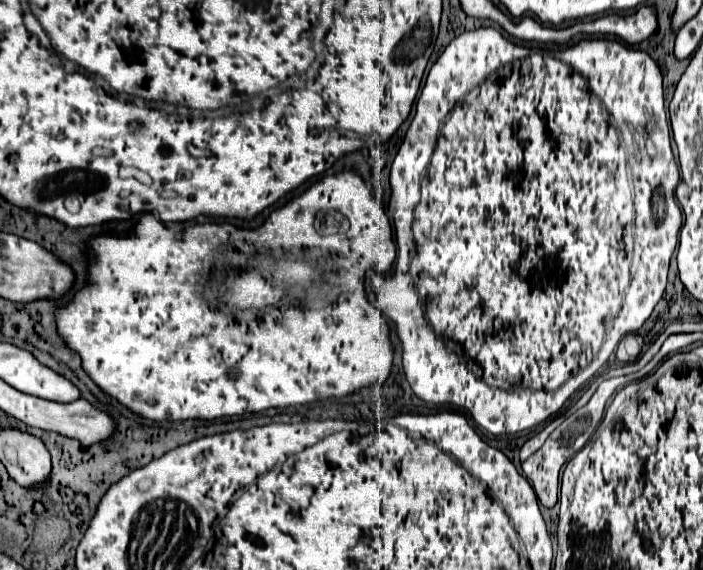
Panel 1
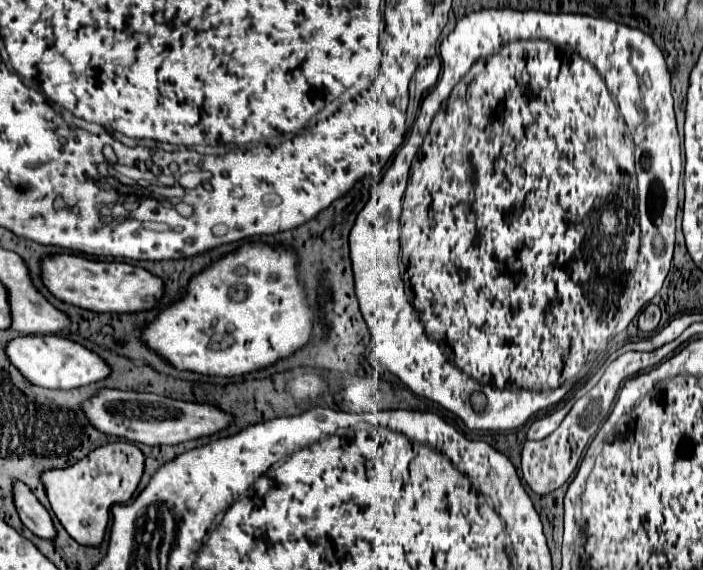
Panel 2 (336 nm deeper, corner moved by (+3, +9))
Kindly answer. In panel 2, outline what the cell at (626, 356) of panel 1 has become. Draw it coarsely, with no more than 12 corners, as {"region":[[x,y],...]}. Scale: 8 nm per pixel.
{"region":[[648,305],[638,317],[642,331],[654,331],[660,307]]}

